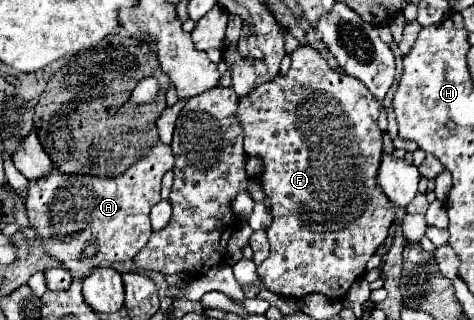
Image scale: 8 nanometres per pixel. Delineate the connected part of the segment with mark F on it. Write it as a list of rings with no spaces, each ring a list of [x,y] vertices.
[[[299,45],[291,59],[291,69],[257,85],[239,101],[235,115],[245,131],[245,153],[263,161],[259,183],[271,199],[273,223],[267,227],[271,251],[257,267],[257,275],[277,295],[299,299],[321,293],[329,299],[343,299],[349,287],[365,273],[367,261],[383,245],[395,219],[395,205],[377,187],[375,177],[383,151],[383,131],[377,125],[381,103],[359,79],[333,71],[311,45]]]

